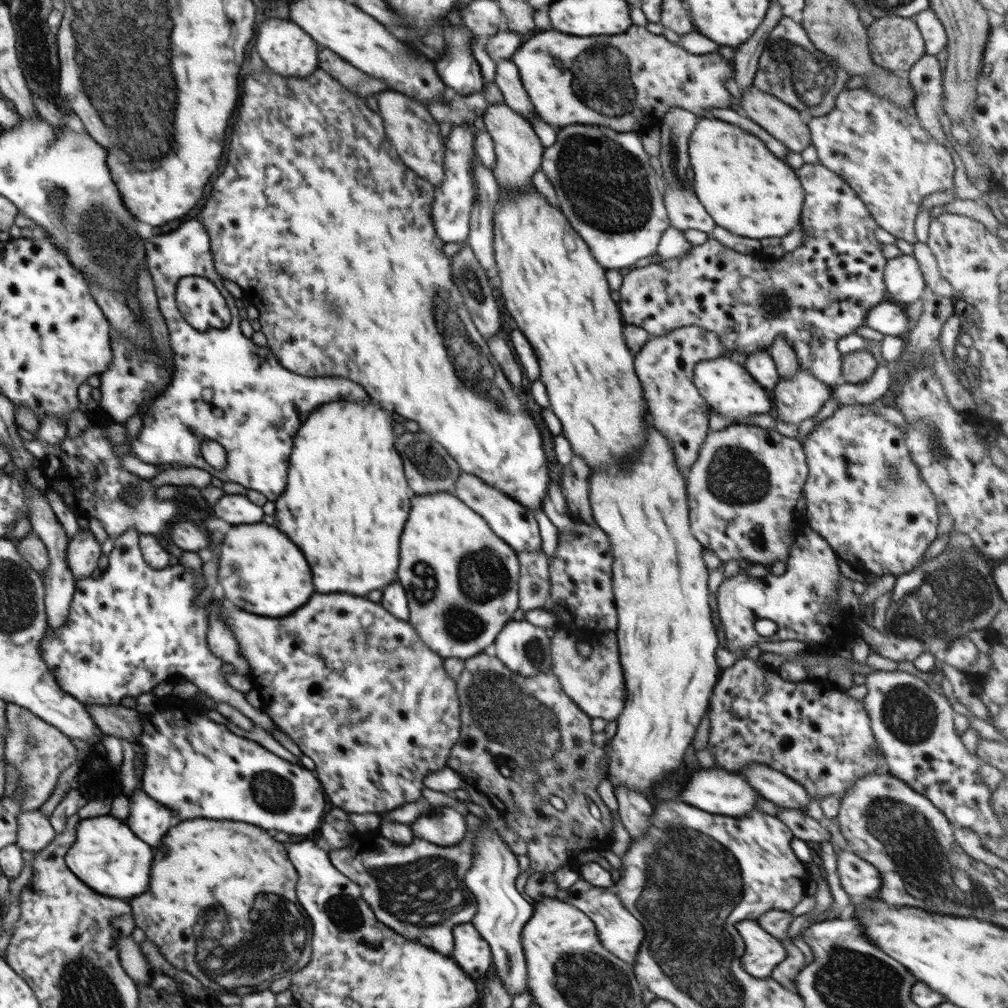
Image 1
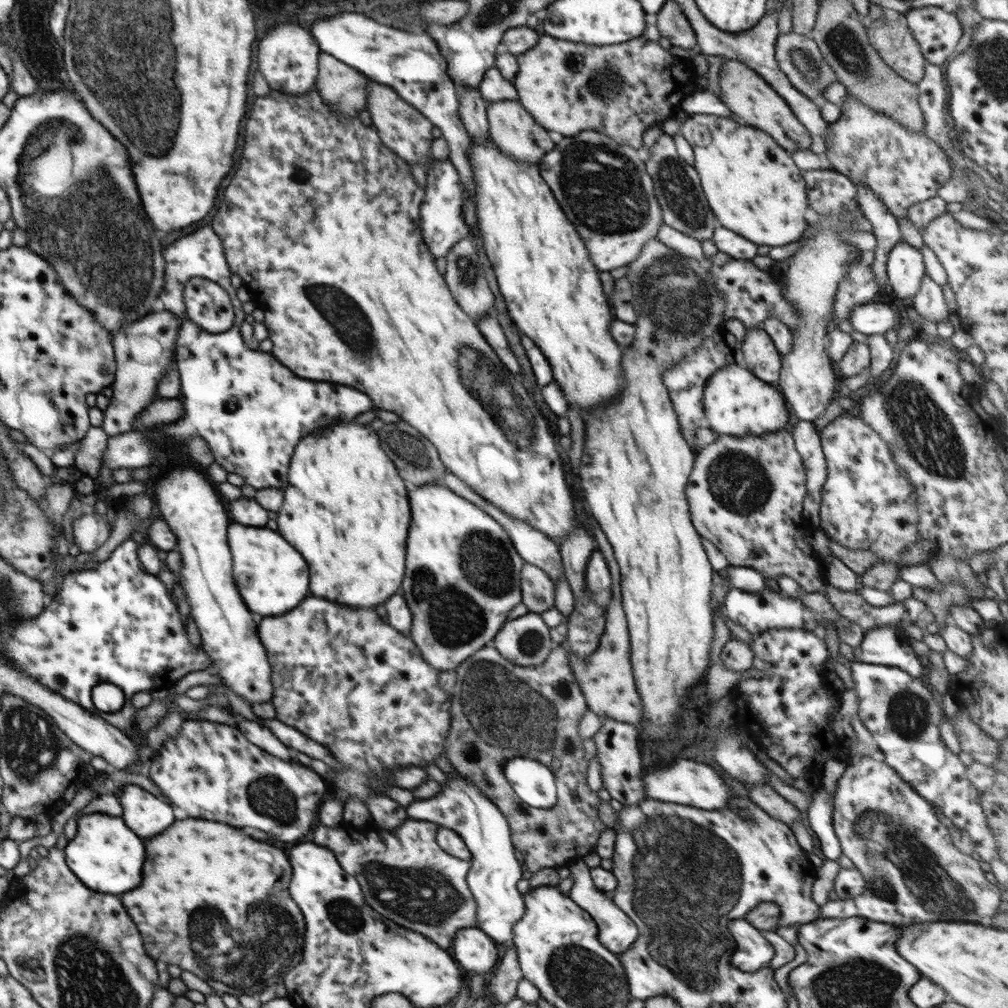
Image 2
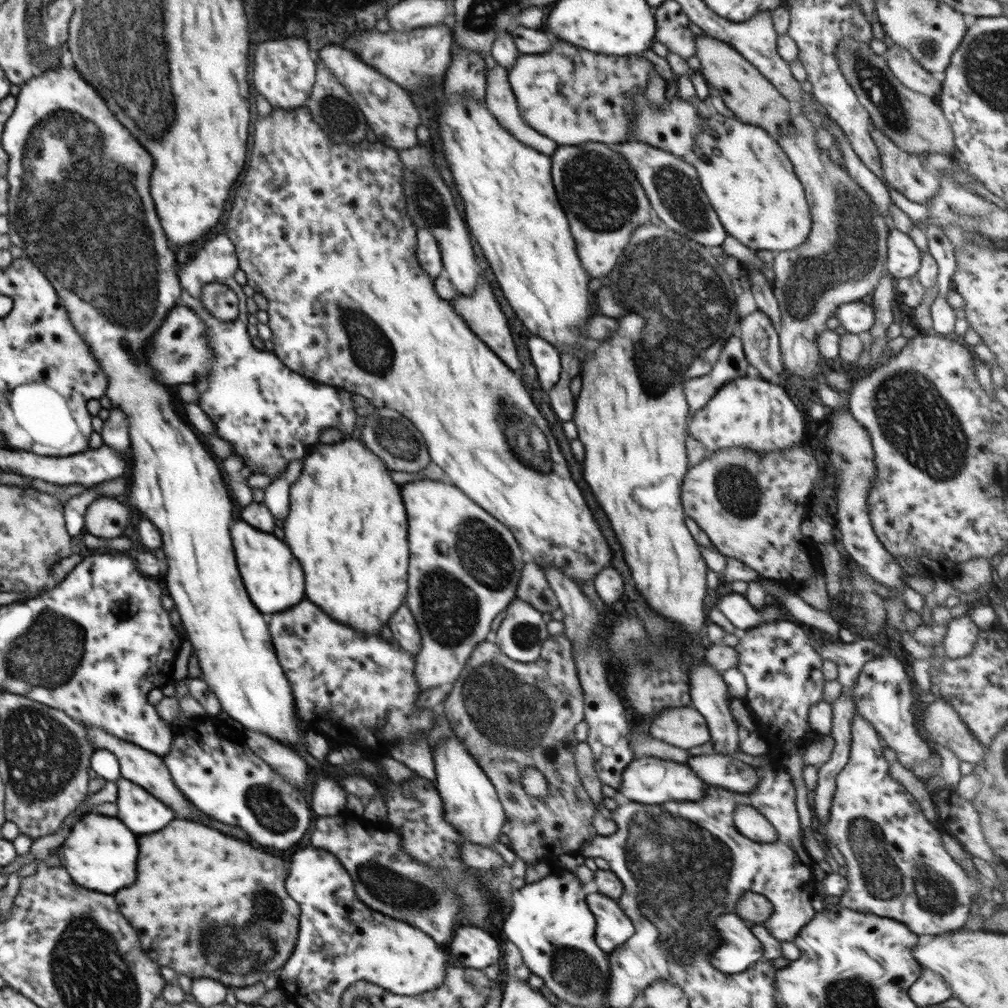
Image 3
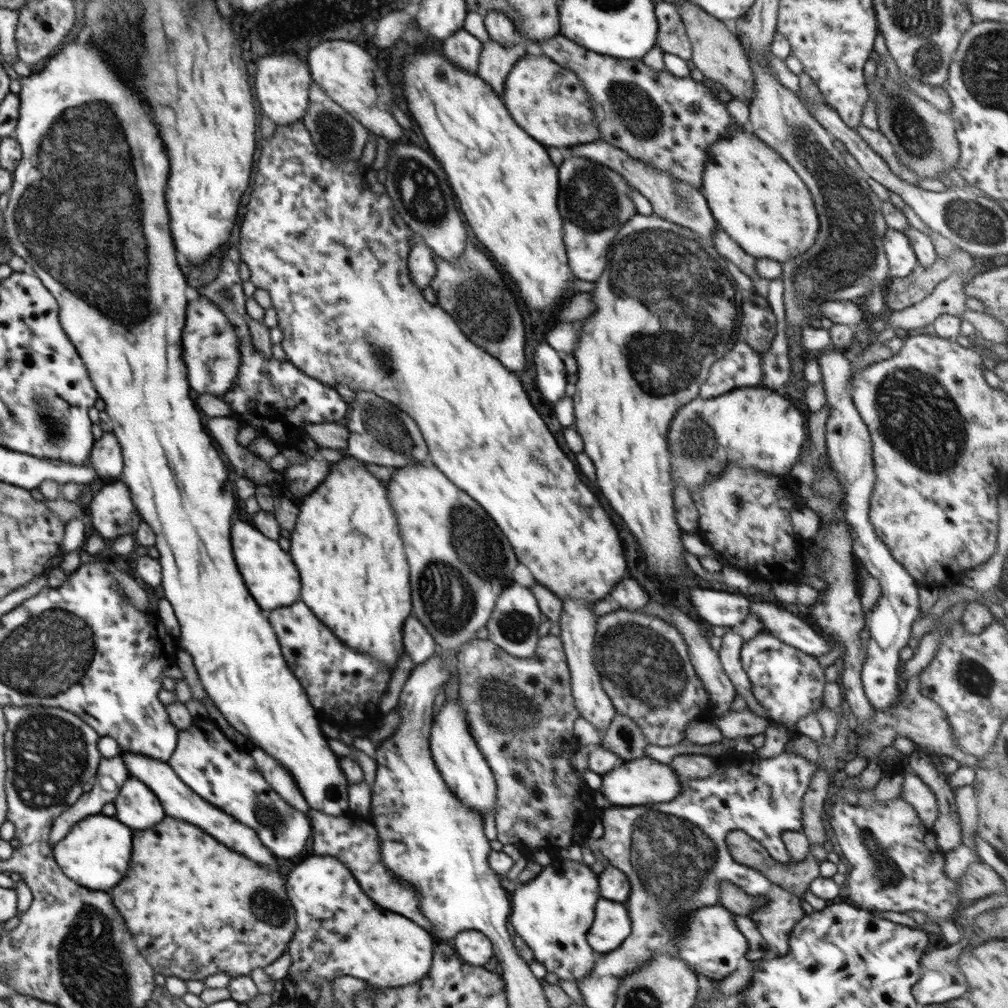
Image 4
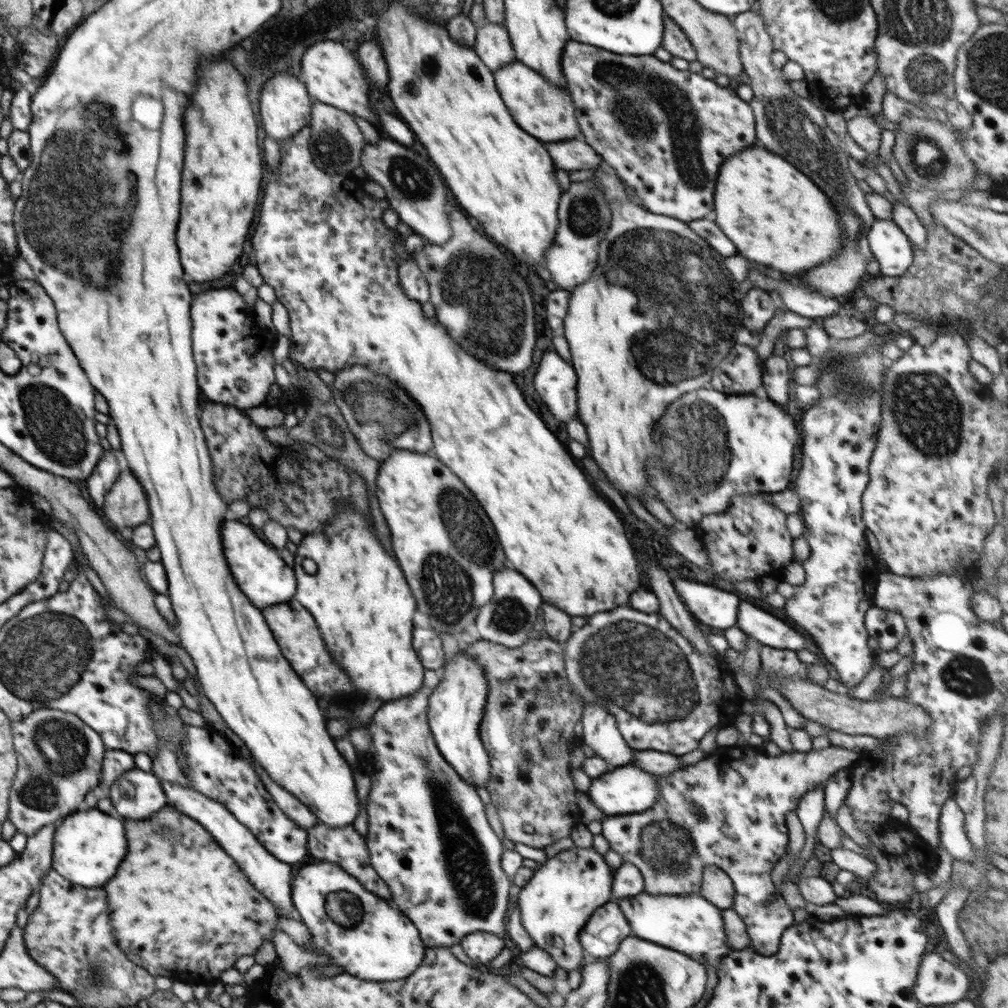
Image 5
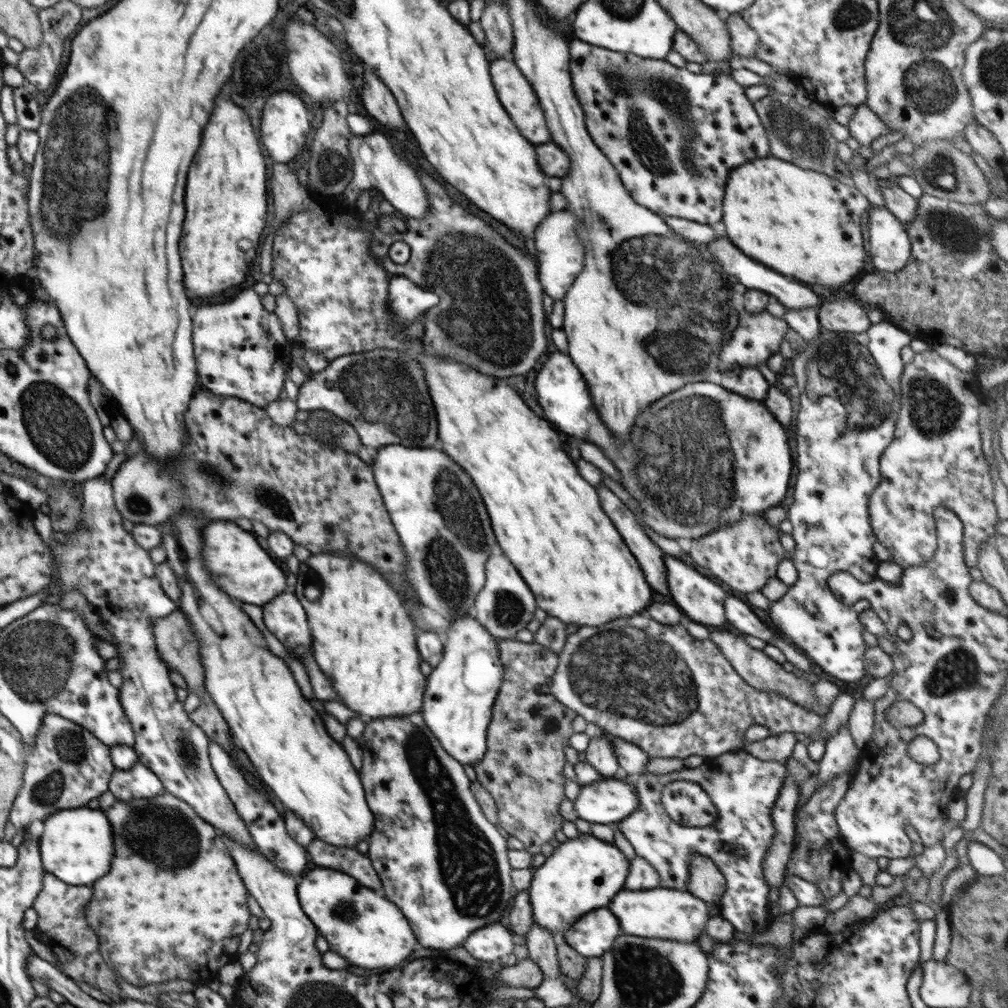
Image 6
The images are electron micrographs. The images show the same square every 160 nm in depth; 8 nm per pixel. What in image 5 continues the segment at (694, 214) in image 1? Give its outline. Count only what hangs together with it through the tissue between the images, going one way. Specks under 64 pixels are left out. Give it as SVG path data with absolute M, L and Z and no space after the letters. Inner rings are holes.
M570 139L544 144L549 156L554 160L556 170L595 169L603 159L583 139Z

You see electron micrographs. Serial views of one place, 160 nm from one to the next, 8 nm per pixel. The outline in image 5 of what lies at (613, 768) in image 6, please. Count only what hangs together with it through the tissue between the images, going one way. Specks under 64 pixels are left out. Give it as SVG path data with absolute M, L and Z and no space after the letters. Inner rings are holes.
M583 703L583 740L596 757L610 766L626 766L633 758L630 748L618 730L616 719L598 703Z

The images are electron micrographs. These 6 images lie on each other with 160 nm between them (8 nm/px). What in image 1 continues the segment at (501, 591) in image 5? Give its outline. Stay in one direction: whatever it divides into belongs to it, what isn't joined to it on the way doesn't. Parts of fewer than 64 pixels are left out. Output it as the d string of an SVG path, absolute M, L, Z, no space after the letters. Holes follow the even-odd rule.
M523 619L510 620L498 634L496 656L513 672L531 677L552 670L551 639L544 628Z

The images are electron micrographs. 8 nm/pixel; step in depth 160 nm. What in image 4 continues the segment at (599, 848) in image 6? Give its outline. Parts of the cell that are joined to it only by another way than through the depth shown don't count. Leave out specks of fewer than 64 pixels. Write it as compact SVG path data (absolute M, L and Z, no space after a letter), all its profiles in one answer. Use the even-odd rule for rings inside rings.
M557 859L556 863L543 867L532 880L519 884L509 895L510 922L547 972L553 972L562 981L576 982L591 975L600 954L587 943L587 932L592 926L601 892L599 875L590 865Z

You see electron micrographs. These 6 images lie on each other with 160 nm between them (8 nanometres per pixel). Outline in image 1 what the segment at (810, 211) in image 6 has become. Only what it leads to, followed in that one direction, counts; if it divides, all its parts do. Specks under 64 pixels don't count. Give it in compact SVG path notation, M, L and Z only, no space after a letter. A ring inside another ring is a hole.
M702 117L689 138L688 154L690 166L694 168L693 188L696 196L718 226L738 236L762 240L774 237L781 239L800 224L805 199L801 182L788 164L784 164L768 150L763 140L731 123Z

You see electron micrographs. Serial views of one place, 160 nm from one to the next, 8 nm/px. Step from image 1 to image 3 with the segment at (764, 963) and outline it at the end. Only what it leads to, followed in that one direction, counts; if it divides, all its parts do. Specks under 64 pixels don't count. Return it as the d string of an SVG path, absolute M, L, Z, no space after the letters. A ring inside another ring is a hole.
M735 912L718 916L716 928L721 943L711 954L712 966L724 974L738 974L762 961L762 943L752 934L747 922Z

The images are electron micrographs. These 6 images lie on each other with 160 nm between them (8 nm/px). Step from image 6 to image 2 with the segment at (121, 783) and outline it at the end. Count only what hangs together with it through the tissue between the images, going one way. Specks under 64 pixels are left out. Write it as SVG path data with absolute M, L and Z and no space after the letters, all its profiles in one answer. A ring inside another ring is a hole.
M127 784L120 787L118 800L124 810L122 820L140 838L154 838L176 820L172 814L172 805L139 785Z

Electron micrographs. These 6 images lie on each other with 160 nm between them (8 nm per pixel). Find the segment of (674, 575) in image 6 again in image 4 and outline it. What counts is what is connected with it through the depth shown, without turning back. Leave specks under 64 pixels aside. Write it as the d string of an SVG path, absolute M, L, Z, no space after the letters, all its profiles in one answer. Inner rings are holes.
M696 588L690 592L690 602L694 604L694 612L698 613L698 618L712 627L737 629L747 620L750 613L750 602L744 594Z

